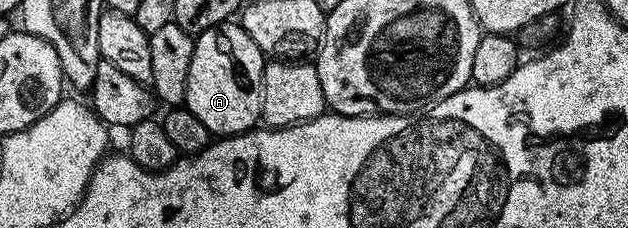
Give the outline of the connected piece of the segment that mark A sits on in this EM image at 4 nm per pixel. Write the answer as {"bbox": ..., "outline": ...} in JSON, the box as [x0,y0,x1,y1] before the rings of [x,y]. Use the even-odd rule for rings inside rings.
{"bbox":[185,20,265,135],"outline":[[[234,20],[224,21],[223,24],[218,25],[217,27],[209,27],[209,31],[205,31],[204,33],[198,34],[198,36],[195,37],[195,50],[193,51],[193,63],[189,63],[189,79],[187,80],[187,100],[185,102],[186,109],[189,110],[190,113],[193,115],[197,115],[197,119],[201,119],[201,123],[205,123],[205,127],[209,130],[209,132],[212,133],[212,135],[230,135],[233,133],[245,133],[248,129],[256,128],[260,124],[261,118],[263,116],[263,66],[265,64],[265,53],[264,50],[259,49],[257,47],[257,43],[253,43],[253,39],[249,39],[249,35],[246,31],[243,30],[242,24],[236,23]],[[225,45],[231,49],[231,45],[235,45],[235,53],[241,53],[241,65],[237,65],[237,67],[233,67],[231,65],[231,61],[227,61],[225,59]],[[249,47],[253,49],[253,53],[256,53],[257,51],[257,77],[253,79],[253,73],[251,73],[251,77],[247,75],[249,71],[247,71],[247,57],[249,57]],[[241,71],[241,87],[237,87],[237,83],[235,83],[235,79],[233,79],[233,75],[235,73],[239,73]]]}

